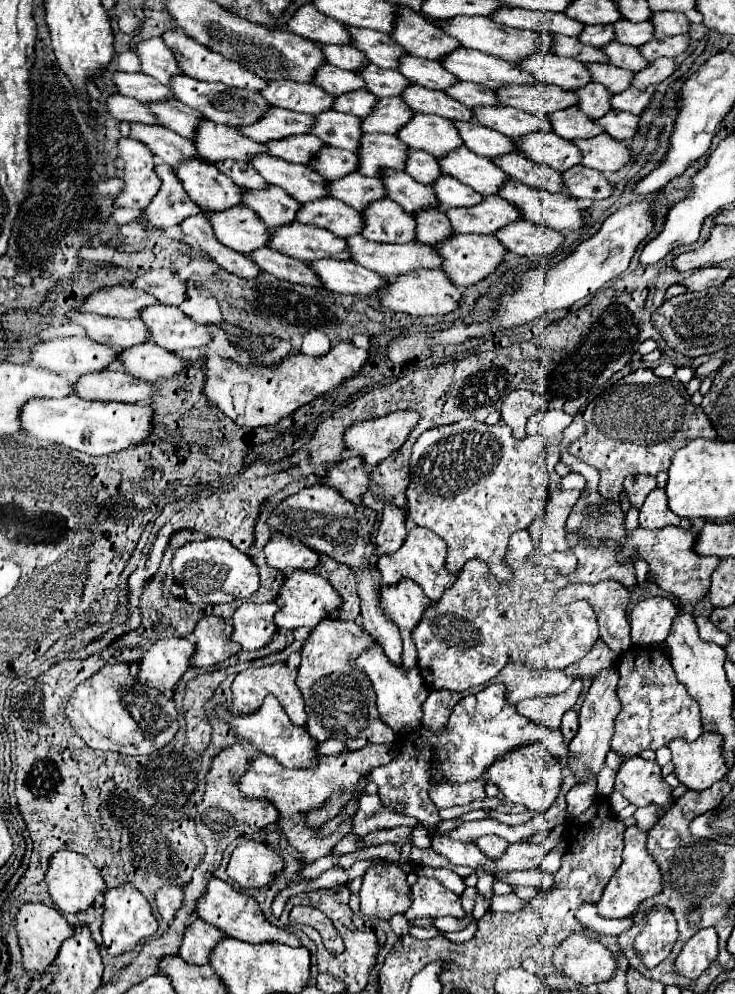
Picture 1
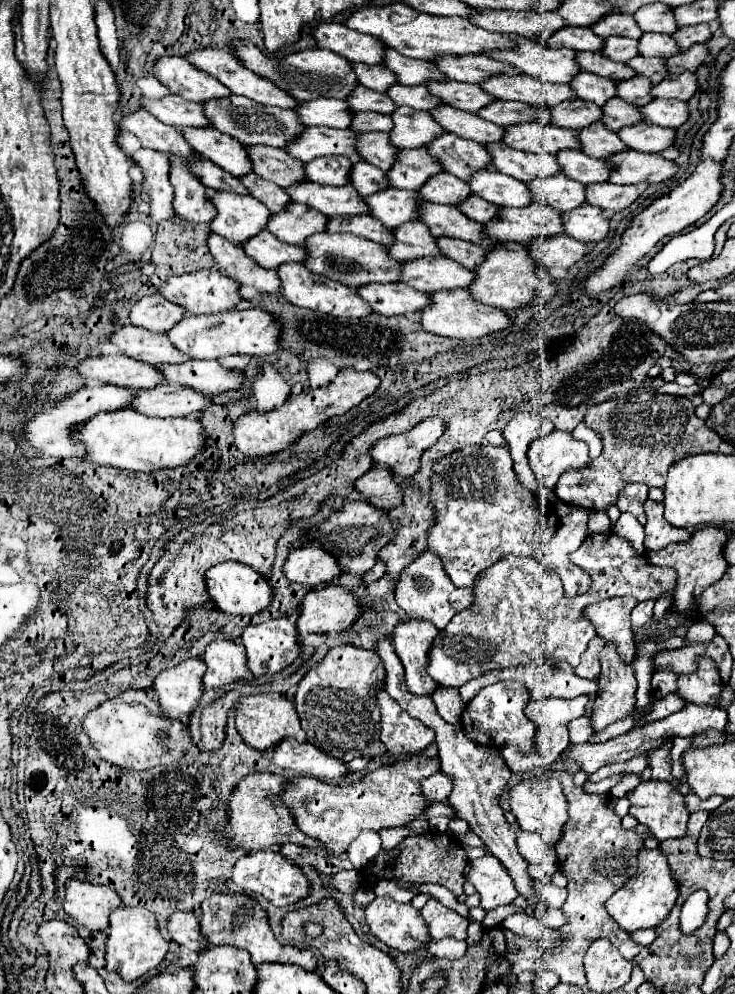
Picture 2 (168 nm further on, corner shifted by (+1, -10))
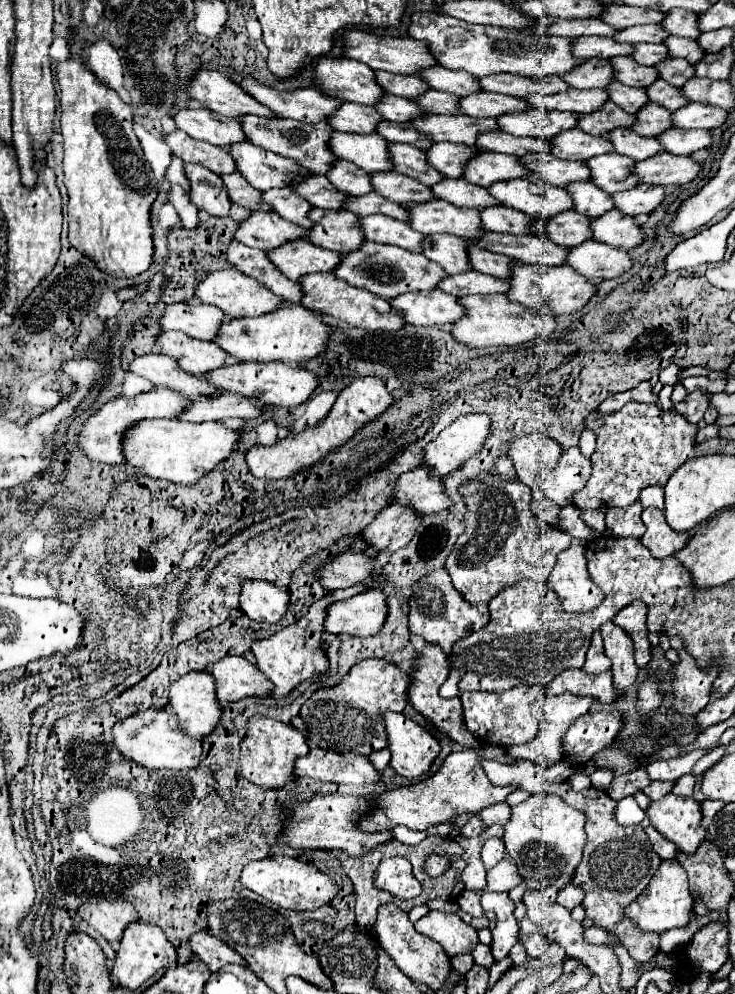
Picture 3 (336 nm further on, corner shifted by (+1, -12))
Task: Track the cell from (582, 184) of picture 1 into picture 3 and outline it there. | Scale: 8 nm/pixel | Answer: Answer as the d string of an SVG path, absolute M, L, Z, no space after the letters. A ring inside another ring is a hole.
M640 183L628 191L620 191L610 195L614 199L614 207L622 211L624 215L648 215L652 209L656 209L664 199L664 189L658 185L646 185Z

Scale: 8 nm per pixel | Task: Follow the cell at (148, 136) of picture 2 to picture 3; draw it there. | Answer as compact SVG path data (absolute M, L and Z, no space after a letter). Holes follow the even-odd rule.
M172 131L164 135L164 141L170 145L172 153L180 157L184 163L198 163L214 173L234 173L236 165L226 149L216 145L208 145L204 141L196 141L188 137L184 131Z

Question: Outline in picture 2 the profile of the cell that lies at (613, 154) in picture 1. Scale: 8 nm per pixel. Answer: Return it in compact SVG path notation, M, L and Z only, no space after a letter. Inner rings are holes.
M634 149L616 153L608 157L608 161L612 161L614 165L610 183L618 183L618 185L662 183L678 173L678 165L674 161L668 161L662 155L640 153Z

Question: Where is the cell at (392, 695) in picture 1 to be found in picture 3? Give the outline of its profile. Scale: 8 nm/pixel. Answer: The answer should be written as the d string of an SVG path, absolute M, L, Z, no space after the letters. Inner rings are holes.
M384 713L384 723L392 753L390 767L410 781L422 777L440 751L438 739L402 713Z

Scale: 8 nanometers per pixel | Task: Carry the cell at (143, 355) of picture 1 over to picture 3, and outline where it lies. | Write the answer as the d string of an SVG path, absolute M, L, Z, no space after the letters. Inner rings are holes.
M232 363L232 365L222 365L206 373L204 377L210 385L220 387L224 391L238 393L242 397L256 399L266 405L280 405L280 407L296 407L304 403L318 385L318 377L314 373L284 363Z

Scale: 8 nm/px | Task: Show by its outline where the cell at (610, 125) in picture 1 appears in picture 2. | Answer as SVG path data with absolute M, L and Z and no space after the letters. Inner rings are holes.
M638 123L634 127L620 129L618 135L630 149L644 153L662 153L674 145L676 129L658 127L652 123Z

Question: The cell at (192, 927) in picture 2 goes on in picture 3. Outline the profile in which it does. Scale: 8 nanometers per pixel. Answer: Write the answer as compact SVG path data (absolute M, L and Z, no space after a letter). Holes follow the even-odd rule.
M198 931L198 933L190 935L188 943L190 943L192 953L196 957L200 957L200 961L206 963L212 973L216 969L220 969L222 965L226 965L226 963L244 963L242 957L232 947L228 947L222 941L218 941L208 931Z

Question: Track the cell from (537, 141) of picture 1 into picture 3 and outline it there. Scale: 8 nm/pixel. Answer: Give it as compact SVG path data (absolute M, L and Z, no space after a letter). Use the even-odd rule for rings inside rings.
M608 153L608 155L592 157L584 163L590 169L590 183L594 183L596 187L600 187L606 193L626 191L638 183L636 175L632 173L634 161L630 157L624 157L618 153Z

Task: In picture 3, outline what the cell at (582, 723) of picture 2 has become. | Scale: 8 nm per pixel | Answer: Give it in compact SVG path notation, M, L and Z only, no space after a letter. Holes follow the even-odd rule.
M586 713L578 717L564 737L564 757L576 763L592 759L602 751L620 731L620 713Z

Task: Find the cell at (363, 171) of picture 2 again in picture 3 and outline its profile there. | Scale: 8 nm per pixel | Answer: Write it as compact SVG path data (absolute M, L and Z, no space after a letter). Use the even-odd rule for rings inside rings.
M380 171L370 175L372 189L382 195L388 201L408 205L408 203L424 203L432 197L430 187L422 185L420 181L414 181L412 177L400 175L396 171Z

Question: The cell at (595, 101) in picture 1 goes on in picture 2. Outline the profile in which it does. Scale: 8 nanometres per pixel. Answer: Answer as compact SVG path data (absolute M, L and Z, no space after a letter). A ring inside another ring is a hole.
M612 97L604 105L602 123L612 131L620 131L622 127L632 127L640 121L644 121L644 115L640 115L640 107L634 103L628 103L620 97Z

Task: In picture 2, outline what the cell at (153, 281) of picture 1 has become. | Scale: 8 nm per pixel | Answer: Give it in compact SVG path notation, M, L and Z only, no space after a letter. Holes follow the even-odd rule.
M202 269L188 275L174 275L166 281L164 287L160 287L158 293L166 297L168 301L184 307L190 315L202 315L202 313L210 315L210 313L230 311L230 309L236 309L244 301L240 295L240 283L220 275L220 271L216 269Z

